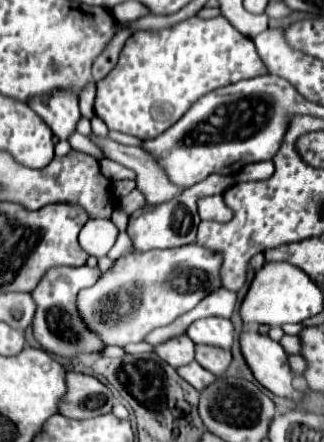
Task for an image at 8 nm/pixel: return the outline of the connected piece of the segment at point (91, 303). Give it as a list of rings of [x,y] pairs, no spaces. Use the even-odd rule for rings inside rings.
[[[186,244],[186,246],[170,248],[170,250],[136,252],[126,258],[118,258],[114,268],[104,272],[102,278],[92,288],[80,290],[78,310],[82,318],[86,318],[86,324],[90,326],[90,330],[98,330],[98,334],[102,334],[102,340],[106,344],[126,346],[130,342],[142,342],[154,328],[168,326],[182,314],[190,312],[202,298],[222,288],[220,268],[222,268],[222,256],[198,244]]]

